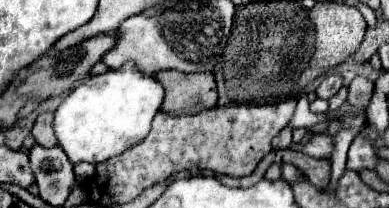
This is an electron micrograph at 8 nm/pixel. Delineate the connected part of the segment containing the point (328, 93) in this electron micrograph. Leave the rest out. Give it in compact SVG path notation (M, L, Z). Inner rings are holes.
M330 74L330 76L326 76L326 78L320 82L316 94L318 94L318 98L328 100L328 98L332 98L340 88L342 88L342 76L340 76L340 74Z

